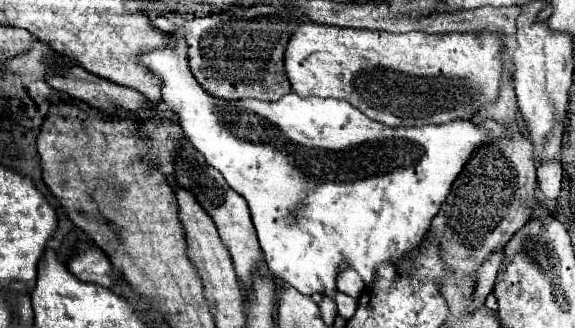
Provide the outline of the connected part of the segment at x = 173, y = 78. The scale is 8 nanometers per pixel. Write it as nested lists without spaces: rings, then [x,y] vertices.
[[[168,35],[174,41],[174,47],[170,49],[162,49],[162,51],[152,51],[142,55],[142,63],[154,71],[156,75],[164,77],[164,85],[162,85],[162,99],[166,103],[166,107],[178,115],[180,119],[180,127],[186,133],[186,139],[204,155],[206,163],[214,169],[218,169],[222,173],[222,177],[226,179],[226,183],[240,193],[252,213],[252,221],[254,227],[258,231],[258,241],[260,247],[264,251],[266,257],[266,265],[270,269],[270,273],[276,279],[282,279],[284,283],[296,287],[300,293],[304,295],[314,295],[318,293],[318,289],[324,289],[324,295],[335,300],[336,292],[336,271],[340,269],[342,263],[350,263],[352,269],[356,269],[360,273],[360,277],[364,279],[366,285],[370,285],[374,281],[376,269],[396,257],[402,257],[402,253],[410,251],[412,247],[416,247],[424,235],[430,229],[430,223],[434,219],[434,215],[438,213],[440,205],[446,201],[454,179],[458,177],[458,173],[464,169],[464,165],[468,163],[468,159],[476,153],[478,147],[500,139],[500,137],[508,137],[510,131],[504,123],[498,123],[494,119],[486,119],[484,123],[476,125],[472,121],[456,121],[456,123],[446,123],[446,125],[422,125],[422,127],[386,127],[382,123],[376,123],[372,119],[368,119],[366,115],[362,115],[358,109],[354,109],[350,103],[342,101],[342,99],[320,99],[320,97],[310,97],[310,99],[302,99],[296,93],[288,93],[284,95],[280,101],[274,103],[262,103],[258,99],[242,99],[242,101],[224,101],[224,99],[216,99],[212,95],[208,95],[202,87],[198,87],[198,81],[190,75],[188,69],[188,59],[186,59],[186,41],[174,35]]]

